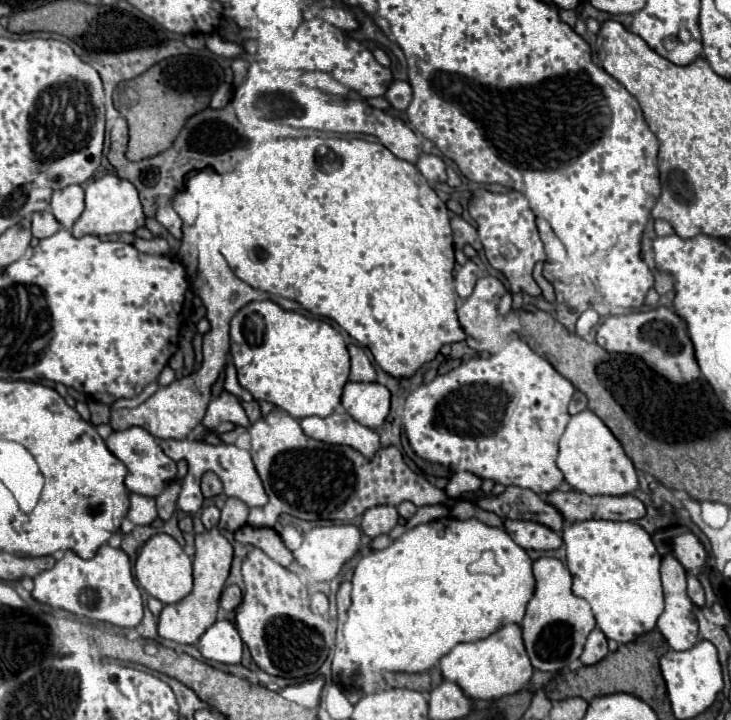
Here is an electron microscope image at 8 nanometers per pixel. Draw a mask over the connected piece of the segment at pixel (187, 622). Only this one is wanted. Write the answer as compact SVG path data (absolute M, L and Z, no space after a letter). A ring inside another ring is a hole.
M213 527L211 531L205 531L201 535L195 535L193 589L179 603L171 603L171 605L163 607L163 611L159 615L159 623L157 623L159 637L175 641L175 643L187 643L187 645L195 645L197 643L197 639L205 633L205 629L211 627L217 621L219 597L221 597L223 585L227 581L229 569L231 569L231 559L233 559L233 547L219 533L217 527Z

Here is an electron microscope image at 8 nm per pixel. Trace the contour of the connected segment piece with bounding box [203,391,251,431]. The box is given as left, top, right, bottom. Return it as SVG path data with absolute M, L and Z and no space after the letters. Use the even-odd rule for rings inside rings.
M223 391L217 399L213 399L209 403L205 419L203 419L203 427L209 431L215 431L219 427L219 423L223 423L223 421L233 421L235 425L241 425L245 429L251 427L239 399L227 391Z

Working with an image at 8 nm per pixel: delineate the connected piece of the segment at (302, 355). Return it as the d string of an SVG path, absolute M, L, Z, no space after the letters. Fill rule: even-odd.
M253 301L241 307L231 319L231 361L237 369L237 379L253 399L269 401L285 409L291 417L303 419L309 415L327 417L341 401L343 385L349 381L349 353L343 335L321 319L309 319L295 311L285 311L273 301Z

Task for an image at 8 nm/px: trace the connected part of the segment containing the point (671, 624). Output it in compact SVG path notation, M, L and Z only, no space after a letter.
M671 553L663 555L661 581L665 593L665 611L657 619L657 629L663 633L671 649L691 649L697 641L697 617L687 595L687 571Z

